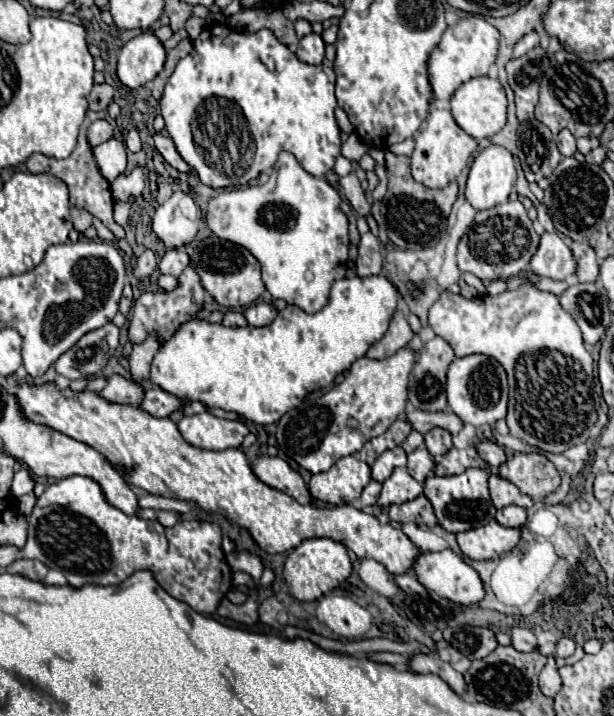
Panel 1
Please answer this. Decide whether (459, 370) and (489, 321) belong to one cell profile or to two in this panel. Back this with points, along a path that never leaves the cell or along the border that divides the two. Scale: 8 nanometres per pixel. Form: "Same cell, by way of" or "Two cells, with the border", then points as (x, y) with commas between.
Two cells, with the border (457, 357), (469, 356), (470, 354), (491, 356), (500, 362), (506, 374)

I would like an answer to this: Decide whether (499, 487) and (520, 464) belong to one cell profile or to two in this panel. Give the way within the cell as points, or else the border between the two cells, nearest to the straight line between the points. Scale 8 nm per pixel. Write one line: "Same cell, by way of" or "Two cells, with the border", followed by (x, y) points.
Two cells, with the border (496, 471), (502, 478), (507, 478), (512, 484), (515, 484), (522, 494), (530, 496), (530, 498), (533, 498), (533, 501), (537, 502)

